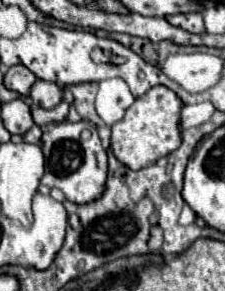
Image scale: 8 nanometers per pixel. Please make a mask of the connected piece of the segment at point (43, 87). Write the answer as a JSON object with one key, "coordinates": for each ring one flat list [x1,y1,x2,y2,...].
{"coordinates":[[36,79,36,83,30,89,30,97,38,107,52,109,62,101,62,89,56,83,50,83,50,81,44,81,44,79]]}

